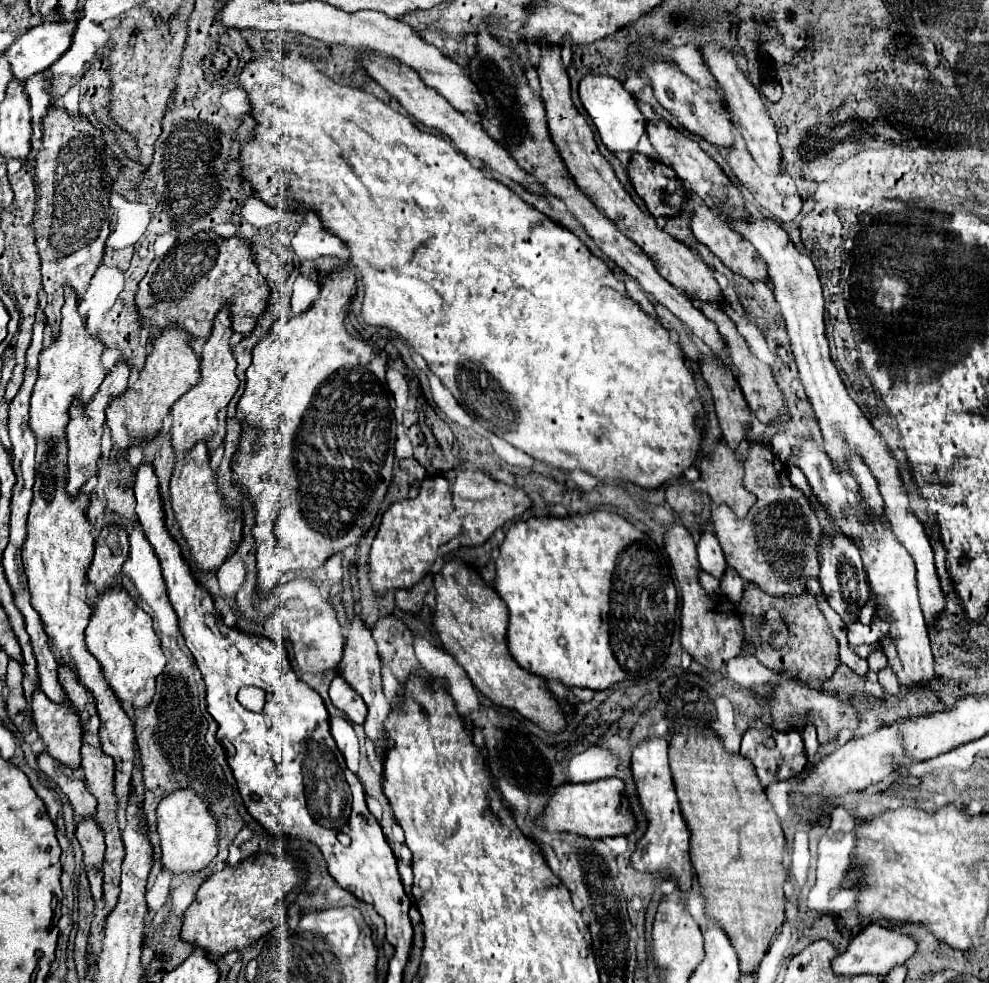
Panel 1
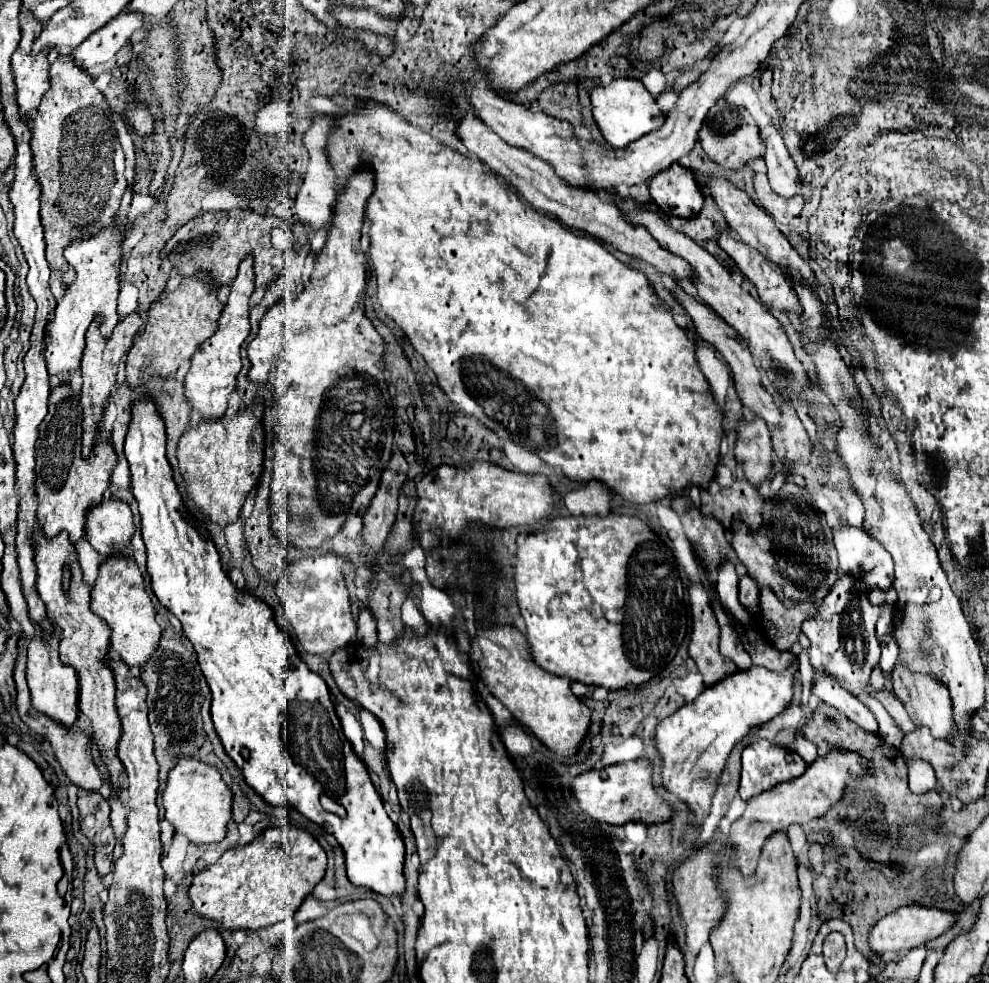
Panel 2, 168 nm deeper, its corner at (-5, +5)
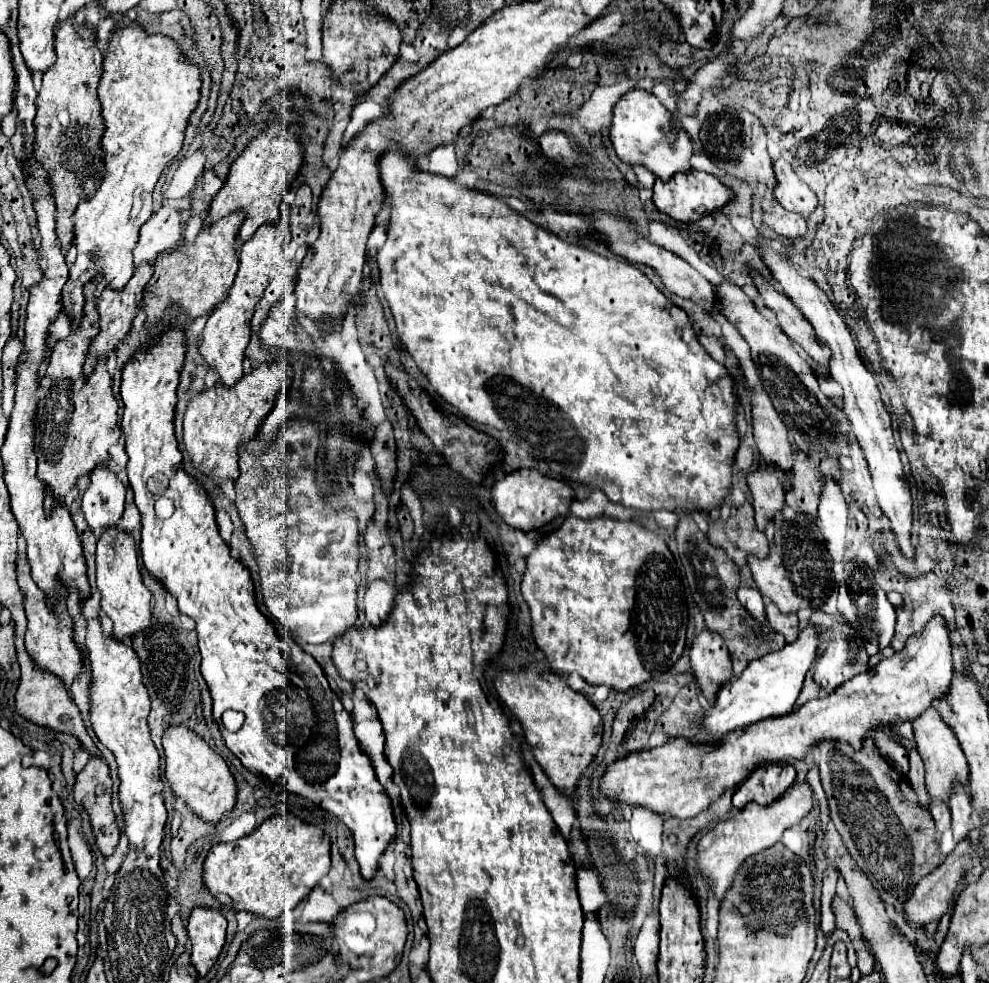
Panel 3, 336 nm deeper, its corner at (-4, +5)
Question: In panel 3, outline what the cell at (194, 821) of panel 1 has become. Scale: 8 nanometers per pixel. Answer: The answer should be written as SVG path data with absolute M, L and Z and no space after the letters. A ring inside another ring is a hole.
M171 725L163 733L163 749L165 749L165 777L173 789L173 795L185 799L191 811L195 811L201 819L217 823L225 813L235 807L237 785L235 777L229 771L225 759L211 749L203 737L187 729L185 725Z

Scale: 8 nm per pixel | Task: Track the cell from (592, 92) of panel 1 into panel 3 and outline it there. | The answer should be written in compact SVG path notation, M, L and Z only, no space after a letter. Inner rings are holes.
M643 89L627 91L615 105L611 143L623 163L645 167L661 181L669 181L677 173L689 173L691 155L697 149L693 139L685 131L675 129L671 111L665 109L653 93L647 93Z

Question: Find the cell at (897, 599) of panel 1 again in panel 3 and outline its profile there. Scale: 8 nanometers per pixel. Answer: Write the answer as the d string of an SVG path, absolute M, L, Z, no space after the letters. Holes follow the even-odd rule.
M929 707L919 719L913 719L911 723L913 723L913 729L915 729L915 741L917 741L919 755L921 755L923 763L925 763L927 791L929 791L933 801L941 801L941 803L947 805L955 783L959 783L963 787L969 785L969 767L967 767L965 755L963 755L955 735L951 733L951 729L941 719L941 715L939 715L939 711L935 707Z

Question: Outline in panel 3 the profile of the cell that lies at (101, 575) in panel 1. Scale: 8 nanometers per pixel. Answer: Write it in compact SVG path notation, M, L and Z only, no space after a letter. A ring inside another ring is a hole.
M97 465L91 483L81 499L81 511L91 529L105 529L119 523L125 507L125 485L109 471L107 465Z

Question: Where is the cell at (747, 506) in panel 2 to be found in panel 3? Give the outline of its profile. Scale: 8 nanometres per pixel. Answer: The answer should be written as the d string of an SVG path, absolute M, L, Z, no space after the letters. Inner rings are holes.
M733 507L729 519L709 521L709 543L713 547L721 547L729 559L733 559L739 567L747 565L747 557L767 557L769 543L767 537L755 527L753 507Z

